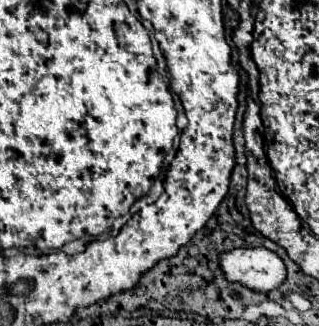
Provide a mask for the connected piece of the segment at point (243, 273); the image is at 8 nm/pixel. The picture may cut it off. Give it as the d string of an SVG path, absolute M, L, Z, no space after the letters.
M255 247L255 251L239 253L237 279L229 283L239 283L253 291L267 293L277 289L283 281L285 281L283 259L265 247Z

